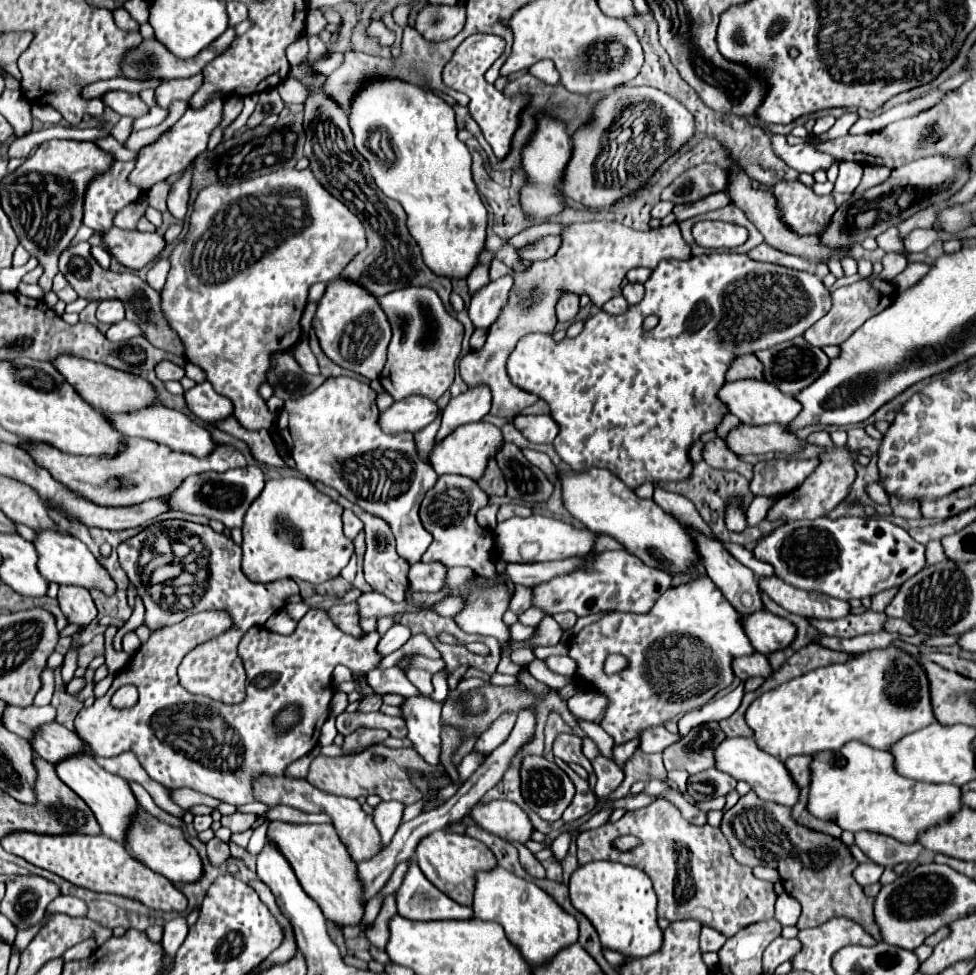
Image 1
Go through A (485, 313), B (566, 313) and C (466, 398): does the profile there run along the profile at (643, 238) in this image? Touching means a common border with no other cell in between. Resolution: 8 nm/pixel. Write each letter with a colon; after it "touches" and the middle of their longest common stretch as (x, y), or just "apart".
A: touches (507, 296)
B: touches (559, 299)
C: touches (490, 393)

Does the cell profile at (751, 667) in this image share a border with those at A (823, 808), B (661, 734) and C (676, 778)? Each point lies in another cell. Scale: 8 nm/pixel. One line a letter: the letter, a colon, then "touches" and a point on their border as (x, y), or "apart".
A: apart
B: apart
C: apart

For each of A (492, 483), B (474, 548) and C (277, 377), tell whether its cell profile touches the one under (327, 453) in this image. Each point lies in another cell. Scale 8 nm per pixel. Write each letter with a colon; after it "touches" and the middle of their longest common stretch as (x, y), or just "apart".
A: apart
B: touches (421, 521)
C: touches (306, 394)

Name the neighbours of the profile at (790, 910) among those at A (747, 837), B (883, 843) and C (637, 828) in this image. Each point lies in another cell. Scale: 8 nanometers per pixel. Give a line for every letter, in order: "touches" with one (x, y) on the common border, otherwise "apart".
A: touches (799, 904)
B: apart
C: touches (774, 906)

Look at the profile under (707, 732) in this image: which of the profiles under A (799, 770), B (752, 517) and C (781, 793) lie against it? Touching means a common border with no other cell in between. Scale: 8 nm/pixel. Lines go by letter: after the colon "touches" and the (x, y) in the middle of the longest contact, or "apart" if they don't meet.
A: apart
B: apart
C: touches (713, 751)

